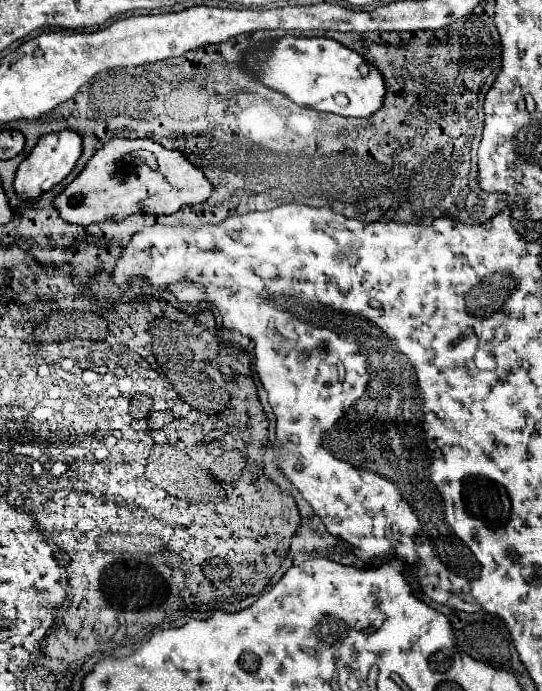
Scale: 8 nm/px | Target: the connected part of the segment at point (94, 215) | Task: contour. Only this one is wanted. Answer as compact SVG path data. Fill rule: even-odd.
M114 138L110 142L106 142L92 158L90 162L86 164L86 168L78 174L78 178L74 182L70 182L56 198L54 198L54 208L58 210L60 218L64 222L70 222L70 224L78 224L78 226L88 226L88 224L98 224L98 222L104 222L104 220L112 220L112 222L120 222L132 214L152 214L152 216L160 216L160 214L172 214L172 212L178 212L182 206L186 204L198 204L198 202L204 202L212 192L212 184L206 180L206 176L202 174L200 168L192 166L186 156L182 156L178 150L166 150L164 146L144 138L144 140L122 140L122 138ZM110 150L118 150L118 152L126 152L126 150L150 150L156 154L158 158L158 170L152 172L148 170L146 166L136 166L136 168L122 168L118 164L114 164L112 160L116 158L110 158Z

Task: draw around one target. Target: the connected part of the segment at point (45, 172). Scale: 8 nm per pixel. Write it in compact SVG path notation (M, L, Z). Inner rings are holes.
M66 128L66 130L42 136L38 140L38 144L34 146L34 150L22 160L22 164L16 172L16 180L14 180L16 194L22 200L38 198L42 192L48 192L52 186L62 182L74 170L80 156L82 156L82 136L76 130Z

